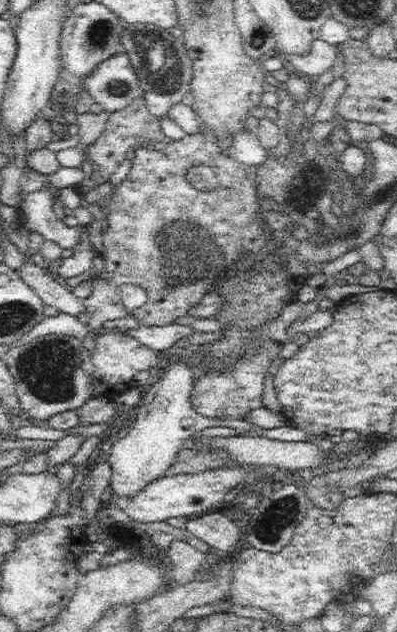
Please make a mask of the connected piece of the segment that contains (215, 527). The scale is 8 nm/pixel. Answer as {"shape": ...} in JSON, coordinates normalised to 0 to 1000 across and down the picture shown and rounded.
{"shape":[[[537,807],[481,818],[469,826],[469,837],[521,859],[529,867],[567,875],[599,873],[615,862],[610,839],[587,829],[587,823]]]}

